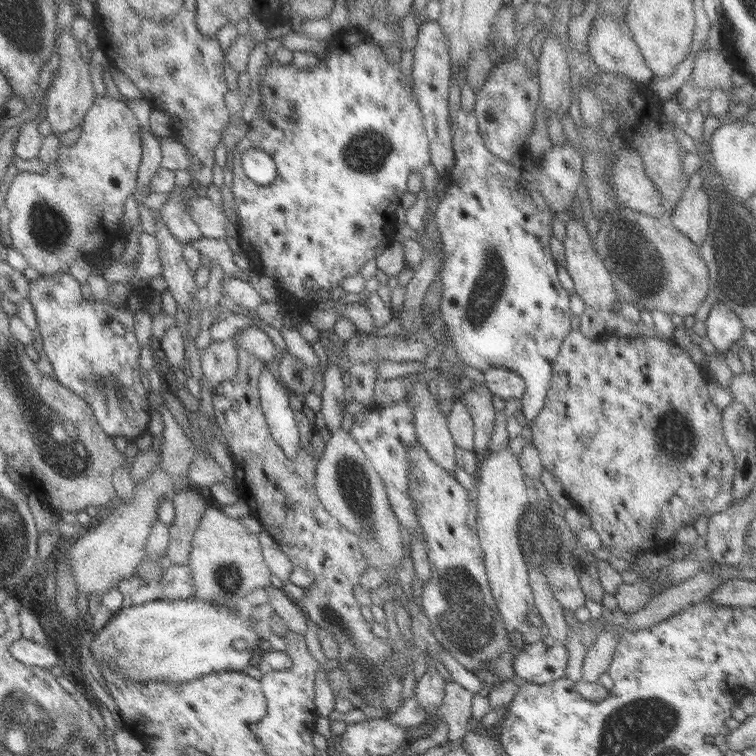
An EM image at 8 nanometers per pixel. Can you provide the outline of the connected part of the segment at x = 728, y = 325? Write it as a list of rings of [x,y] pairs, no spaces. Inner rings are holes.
[[[719,302],[711,305],[707,319],[704,321],[705,338],[715,347],[719,354],[724,355],[736,347],[736,340],[744,332],[739,318]]]

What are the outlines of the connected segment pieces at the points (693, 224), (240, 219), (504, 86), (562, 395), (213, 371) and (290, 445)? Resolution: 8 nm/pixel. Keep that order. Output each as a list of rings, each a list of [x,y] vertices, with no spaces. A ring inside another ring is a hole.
[[[699,171],[687,177],[687,187],[677,199],[673,213],[666,220],[679,233],[699,248],[709,221],[709,202],[704,190],[704,176]]]
[[[352,30],[347,31],[339,48],[335,48],[335,46],[327,48],[327,58],[320,58],[318,56],[317,63],[313,67],[301,70],[293,66],[293,64],[281,65],[274,60],[270,63],[265,58],[263,64],[257,70],[257,76],[259,76],[257,91],[260,93],[260,96],[263,96],[262,103],[265,109],[259,111],[257,108],[257,112],[247,123],[247,130],[243,138],[232,149],[233,182],[231,184],[231,194],[233,205],[235,206],[234,211],[237,214],[232,224],[232,232],[238,240],[239,248],[249,258],[253,270],[273,280],[273,284],[277,288],[278,294],[280,294],[280,299],[287,305],[289,313],[315,312],[315,304],[311,299],[312,291],[329,291],[338,286],[343,278],[355,276],[363,264],[374,258],[375,248],[392,241],[397,225],[395,223],[394,210],[399,205],[399,198],[405,193],[405,189],[407,189],[407,176],[411,172],[419,171],[422,166],[430,164],[428,142],[424,135],[421,113],[417,106],[416,98],[412,95],[412,85],[410,84],[411,89],[406,89],[405,80],[399,70],[399,63],[387,63],[387,61],[383,60],[381,50],[377,48],[377,44],[369,38],[366,32],[354,32]],[[354,37],[362,41],[357,47],[352,47],[351,45],[351,40]],[[249,149],[265,151],[265,154],[272,155],[276,166],[275,179],[272,183],[258,186],[243,175],[239,157],[245,150]]]
[[[505,59],[499,60],[475,92],[474,122],[483,146],[503,162],[508,162],[524,146],[530,133],[536,130],[533,114],[537,108],[538,79],[525,68],[516,62],[507,64]]]
[[[569,330],[555,358],[552,359],[551,366],[551,378],[546,397],[543,406],[535,418],[532,418],[526,430],[527,442],[537,449],[542,468],[559,480],[563,493],[587,515],[589,525],[599,536],[602,548],[627,554],[633,553],[635,556],[653,553],[673,543],[675,533],[685,526],[691,526],[696,518],[701,520],[703,514],[710,517],[731,505],[730,492],[733,473],[735,473],[735,461],[722,435],[721,411],[709,400],[707,381],[701,374],[701,366],[695,365],[688,353],[674,341],[660,339],[645,331],[628,337],[617,337],[613,333],[606,333],[598,339],[591,340],[581,335],[579,330]]]
[[[231,336],[225,340],[209,344],[200,353],[203,383],[205,382],[207,386],[215,387],[229,381],[235,374],[236,360],[237,353]]]
[[[264,364],[258,378],[258,399],[270,437],[277,443],[281,452],[294,461],[298,447],[298,430],[294,421],[294,411],[287,402],[286,390],[277,383],[271,371],[273,366]]]

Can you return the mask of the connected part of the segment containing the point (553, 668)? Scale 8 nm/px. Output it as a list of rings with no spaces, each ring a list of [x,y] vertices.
[[[548,634],[517,652],[511,668],[520,682],[545,685],[564,678],[565,646]]]

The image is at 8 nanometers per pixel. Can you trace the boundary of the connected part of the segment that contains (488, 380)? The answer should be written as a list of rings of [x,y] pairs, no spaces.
[[[486,368],[483,372],[484,386],[492,396],[501,400],[520,399],[524,393],[524,382],[514,372],[505,368]]]

